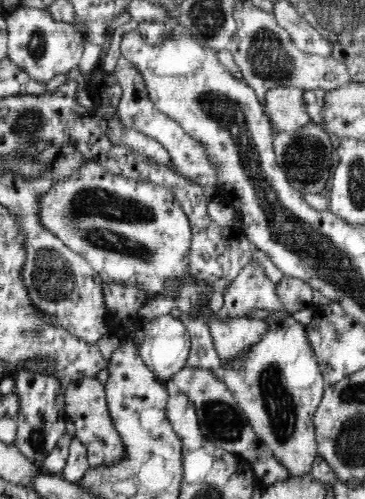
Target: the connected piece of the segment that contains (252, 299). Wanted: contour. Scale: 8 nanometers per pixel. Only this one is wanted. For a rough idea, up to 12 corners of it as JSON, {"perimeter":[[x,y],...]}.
{"perimeter":[[252,260],[222,294],[217,318],[285,311],[276,284]]}

